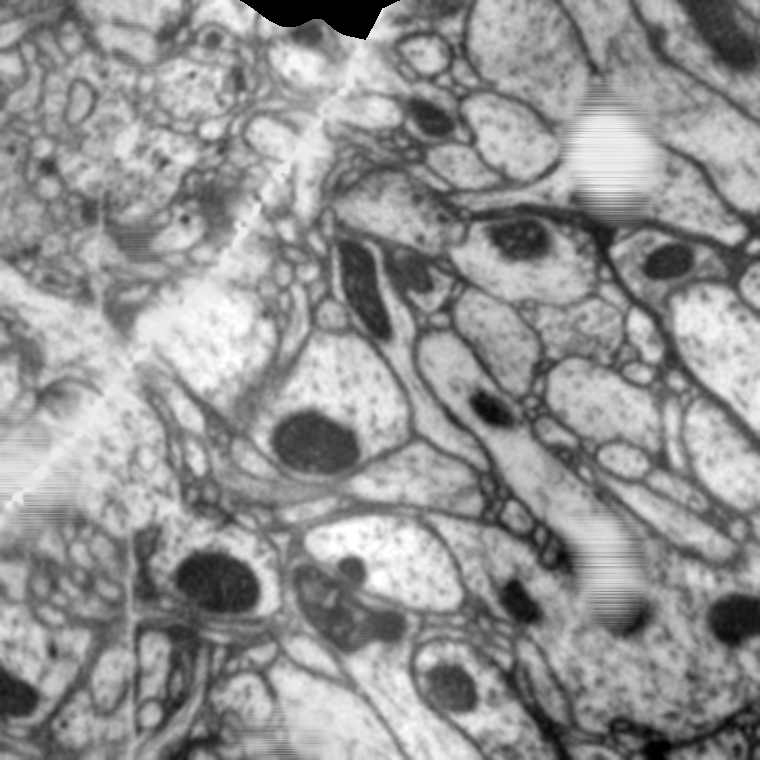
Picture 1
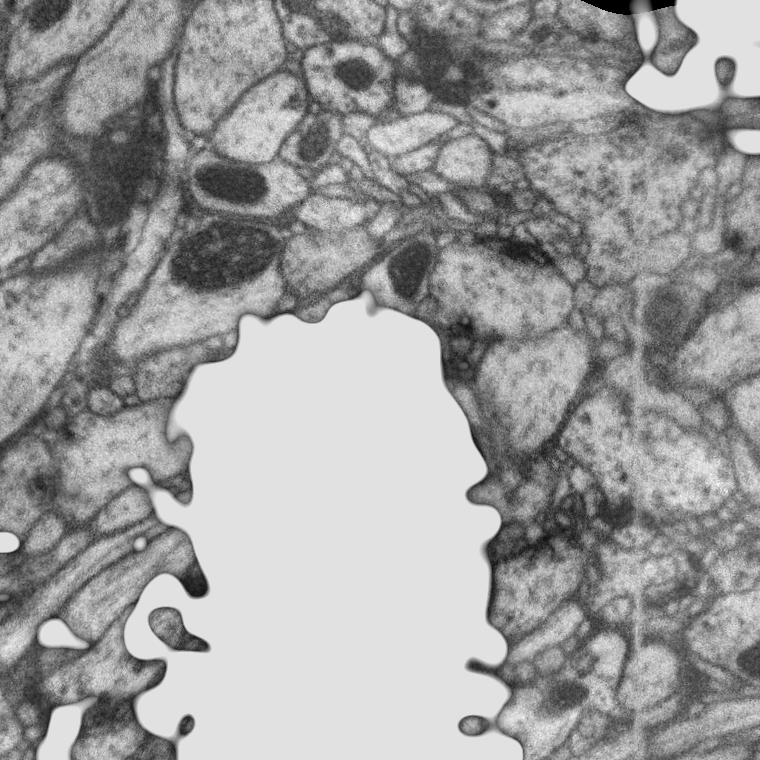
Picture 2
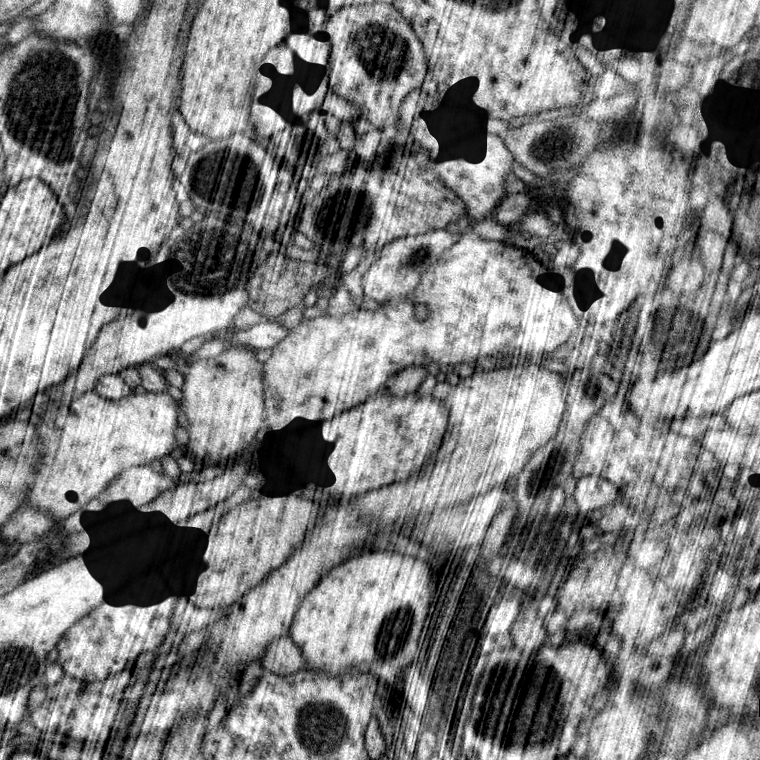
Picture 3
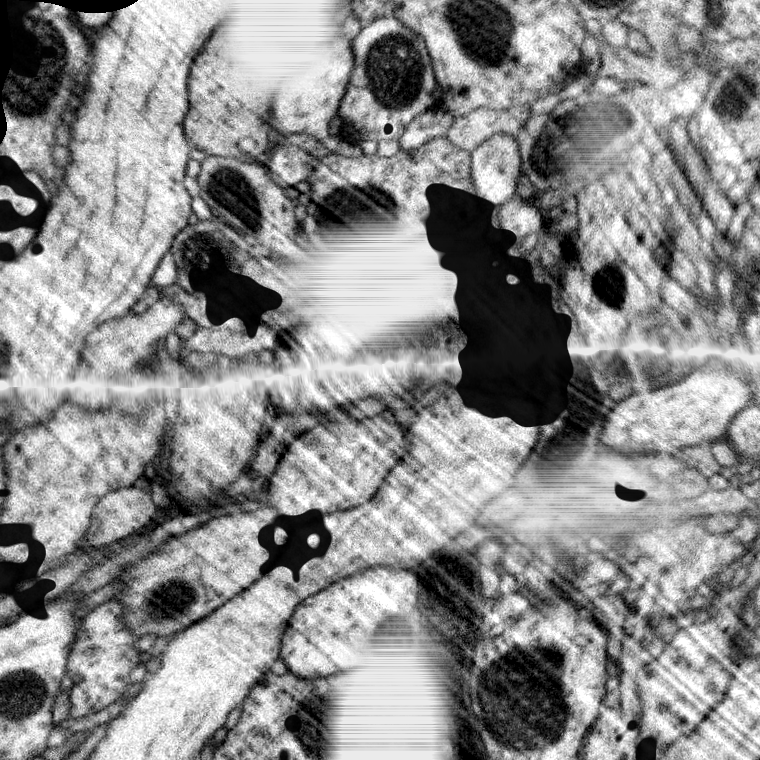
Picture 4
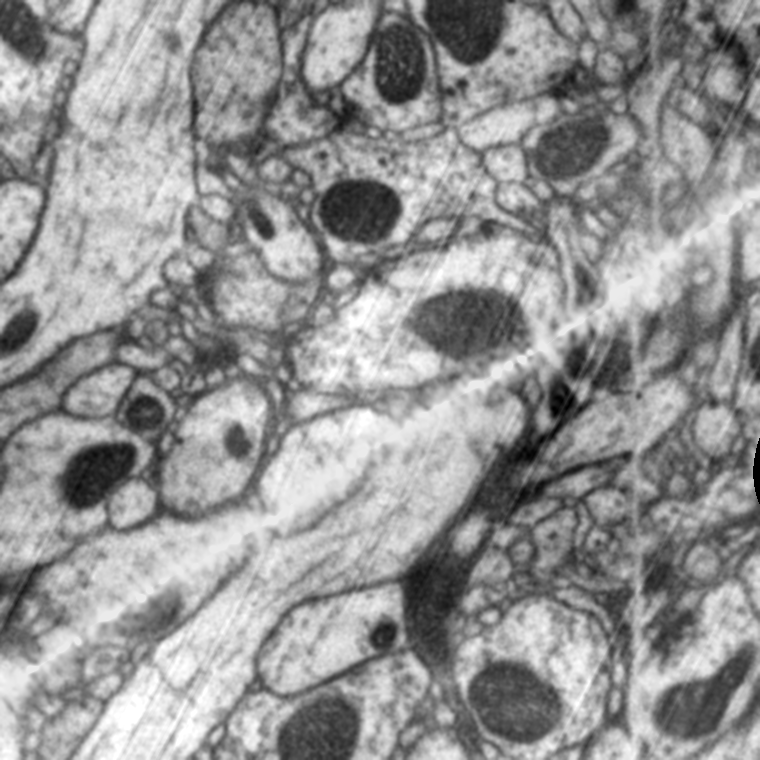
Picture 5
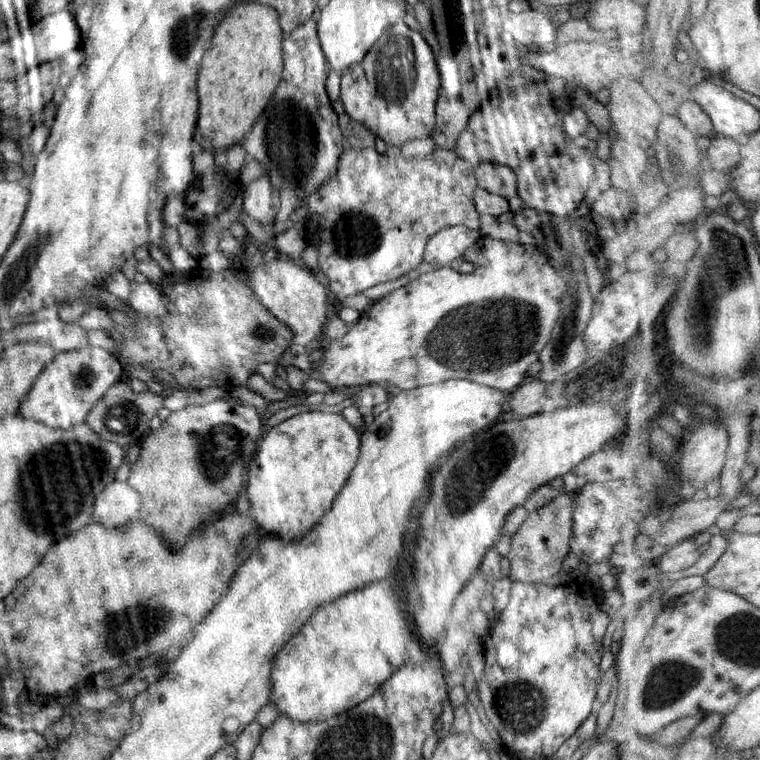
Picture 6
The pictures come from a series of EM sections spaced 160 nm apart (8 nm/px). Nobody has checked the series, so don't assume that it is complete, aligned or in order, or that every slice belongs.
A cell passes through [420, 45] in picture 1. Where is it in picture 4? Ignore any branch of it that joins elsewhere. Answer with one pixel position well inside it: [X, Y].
[388, 87]

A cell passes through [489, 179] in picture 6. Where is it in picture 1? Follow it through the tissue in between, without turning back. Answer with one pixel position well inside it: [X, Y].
[268, 136]

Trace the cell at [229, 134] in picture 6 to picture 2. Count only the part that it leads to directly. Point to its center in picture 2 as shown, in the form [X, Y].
[228, 40]

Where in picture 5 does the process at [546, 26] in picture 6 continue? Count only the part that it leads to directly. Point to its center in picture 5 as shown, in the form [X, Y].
[561, 15]

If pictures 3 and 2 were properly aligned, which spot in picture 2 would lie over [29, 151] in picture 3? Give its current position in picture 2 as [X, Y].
[22, 146]

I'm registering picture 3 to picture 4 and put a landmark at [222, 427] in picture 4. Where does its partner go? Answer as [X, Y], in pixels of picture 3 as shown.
[223, 420]

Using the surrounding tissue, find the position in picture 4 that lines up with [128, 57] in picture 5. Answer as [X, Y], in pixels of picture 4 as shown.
[123, 65]

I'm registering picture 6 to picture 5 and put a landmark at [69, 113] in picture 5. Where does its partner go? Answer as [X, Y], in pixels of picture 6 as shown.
[72, 114]

